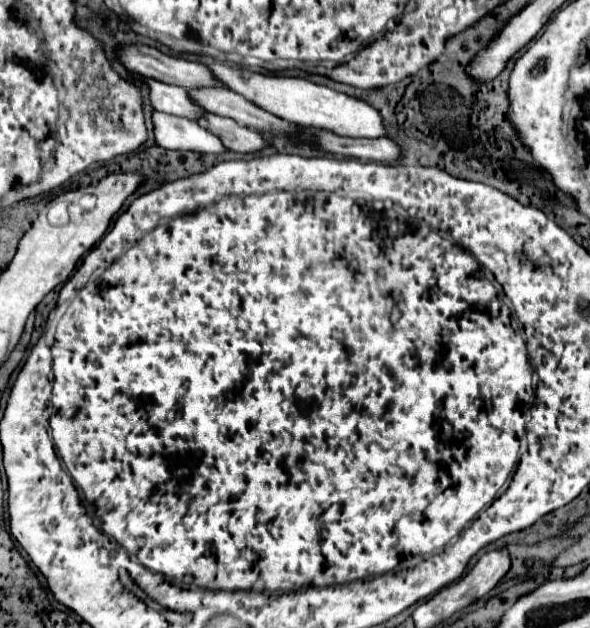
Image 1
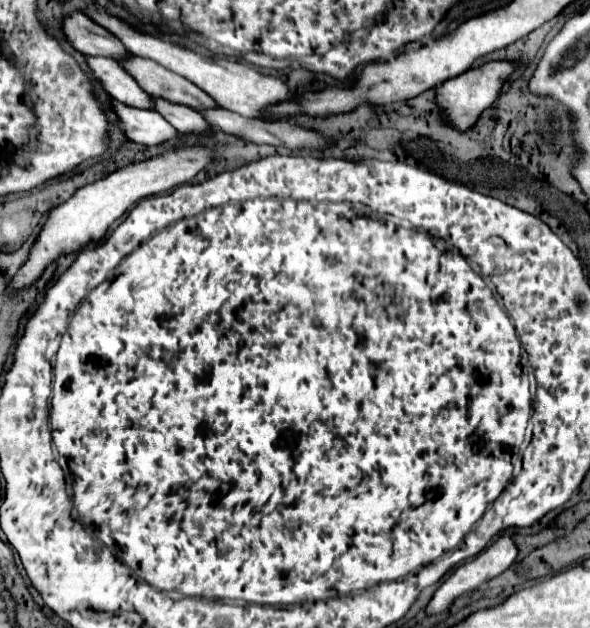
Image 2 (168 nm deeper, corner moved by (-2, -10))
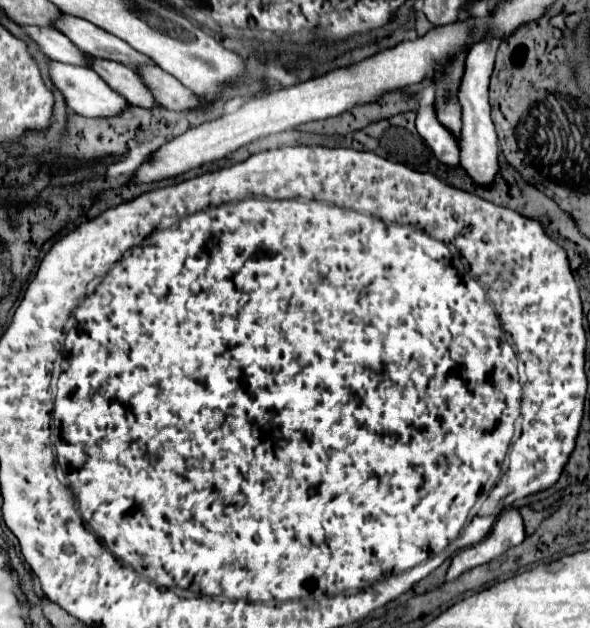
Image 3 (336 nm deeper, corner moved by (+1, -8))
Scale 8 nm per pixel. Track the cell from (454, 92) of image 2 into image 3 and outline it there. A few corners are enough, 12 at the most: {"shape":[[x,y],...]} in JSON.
{"shape":[[433,106],[417,110],[417,132],[433,156],[459,166],[459,146]]}

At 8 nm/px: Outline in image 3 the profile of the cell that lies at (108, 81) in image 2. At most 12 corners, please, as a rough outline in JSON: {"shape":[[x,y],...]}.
{"shape":[[21,26],[39,50],[59,62],[87,66],[83,52],[53,28]]}

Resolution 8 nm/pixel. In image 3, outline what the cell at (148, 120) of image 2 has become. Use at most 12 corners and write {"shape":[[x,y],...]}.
{"shape":[[49,60],[67,108],[89,118],[117,116],[127,100],[91,68]]}

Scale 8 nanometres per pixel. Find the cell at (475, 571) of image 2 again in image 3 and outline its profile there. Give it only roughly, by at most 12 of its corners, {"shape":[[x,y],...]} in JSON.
{"shape":[[519,508],[503,510],[493,530],[463,548],[447,580],[493,560],[525,538]]}

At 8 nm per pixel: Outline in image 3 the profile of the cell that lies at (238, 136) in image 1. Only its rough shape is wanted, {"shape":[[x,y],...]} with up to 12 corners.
{"shape":[[91,54],[91,70],[107,84],[129,104],[159,106],[137,72],[97,60]]}

